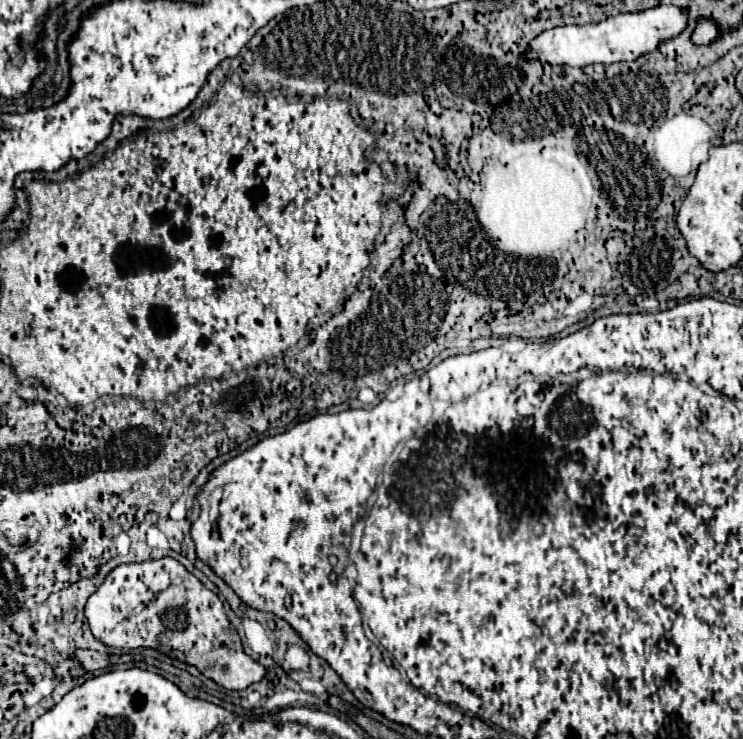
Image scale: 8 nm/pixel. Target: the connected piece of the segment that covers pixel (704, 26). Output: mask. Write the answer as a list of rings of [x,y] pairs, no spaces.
[[[707,20],[697,22],[697,28],[693,32],[693,42],[695,44],[709,44],[709,42],[713,42],[717,38],[719,38],[719,30],[715,28],[713,22],[707,22]]]

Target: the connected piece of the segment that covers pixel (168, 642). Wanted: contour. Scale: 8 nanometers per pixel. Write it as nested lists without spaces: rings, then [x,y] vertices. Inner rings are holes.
[[[175,558],[147,560],[141,564],[121,564],[117,566],[101,588],[89,598],[85,606],[85,616],[89,620],[93,636],[111,648],[153,648],[169,658],[187,662],[195,666],[203,676],[215,680],[227,690],[245,690],[255,682],[261,682],[267,670],[245,654],[241,638],[227,618],[223,602],[215,592],[205,588],[191,572],[185,570]]]

